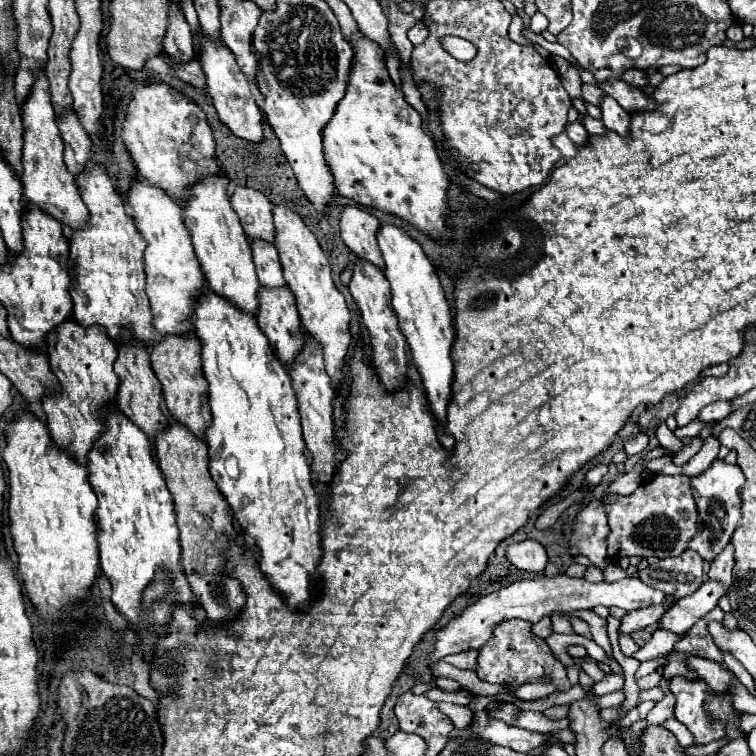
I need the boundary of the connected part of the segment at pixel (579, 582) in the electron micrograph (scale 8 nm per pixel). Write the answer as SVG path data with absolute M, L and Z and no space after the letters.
M538 575L534 579L522 579L514 581L508 587L480 597L476 603L468 605L458 617L450 621L444 629L438 631L434 651L430 655L432 663L438 663L446 655L468 651L468 649L480 649L490 637L492 631L498 627L498 623L506 619L524 619L530 623L540 621L544 615L552 615L556 611L578 611L578 609L594 609L596 605L604 607L622 607L626 611L634 609L644 609L650 605L664 605L666 595L654 587L648 587L636 577L626 577L614 583L600 581L600 583L590 583L586 579L572 579L568 575L556 575L556 577L546 577Z

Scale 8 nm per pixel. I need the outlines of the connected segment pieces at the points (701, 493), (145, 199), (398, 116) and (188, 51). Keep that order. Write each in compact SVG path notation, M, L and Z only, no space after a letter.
M716 459L708 471L704 471L698 477L692 477L692 491L694 491L694 501L698 507L698 531L690 539L688 549L694 549L704 561L712 563L718 553L726 549L730 543L730 537L738 525L740 519L740 497L738 491L744 483L744 475L738 465L728 465L720 459Z
M134 177L134 183L124 195L124 199L132 209L132 219L140 235L148 243L144 251L146 295L150 299L154 327L160 335L166 333L184 335L192 329L190 315L206 281L200 263L194 255L188 229L182 221L182 207L162 187L150 185L148 181L142 181L138 177Z
M360 31L350 37L350 45L354 47L354 61L346 85L346 95L340 99L334 117L322 131L324 159L334 177L334 191L354 199L360 205L394 213L436 239L446 239L446 189L450 179L442 167L442 161L438 159L436 145L422 131L422 117L418 111L406 103L404 93L392 83L382 53L384 49Z
M176 1L168 3L168 29L166 29L166 37L164 37L164 51L168 55L172 55L174 59L186 61L192 59L194 47L192 47L192 31L188 21L184 19L184 13L180 11Z

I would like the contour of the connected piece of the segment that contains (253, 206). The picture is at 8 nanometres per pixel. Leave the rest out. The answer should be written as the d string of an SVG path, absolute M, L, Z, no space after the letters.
M238 185L232 195L232 207L240 217L244 233L252 239L274 241L272 225L272 203L268 197L252 187Z

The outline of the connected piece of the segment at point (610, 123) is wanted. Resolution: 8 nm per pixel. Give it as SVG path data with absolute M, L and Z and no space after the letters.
M604 95L604 97L602 97L602 103L600 103L600 111L602 111L604 127L616 131L618 135L626 135L626 133L628 133L630 113L624 111L624 109L616 103L616 99L612 99L610 95Z

